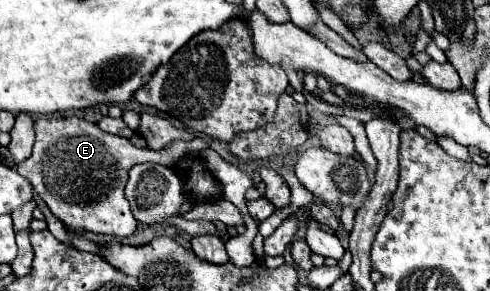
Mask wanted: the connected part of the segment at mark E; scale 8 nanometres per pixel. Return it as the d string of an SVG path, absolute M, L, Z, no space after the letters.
M76 115L36 119L34 131L36 141L32 155L16 167L18 173L32 183L34 191L38 191L48 209L66 227L112 237L130 237L136 231L136 219L124 195L128 171L134 165L152 161L172 167L182 153L200 153L208 149L208 143L198 137L188 143L172 143L172 147L166 147L164 151L138 149L128 139L104 133L96 123Z

